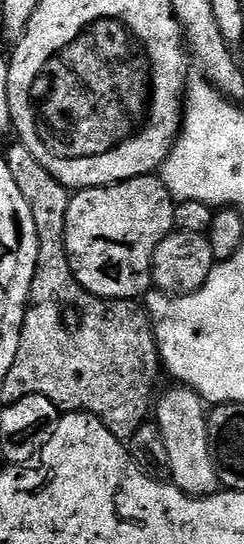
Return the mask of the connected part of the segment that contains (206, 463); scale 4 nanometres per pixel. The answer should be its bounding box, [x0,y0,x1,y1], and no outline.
[156,387,220,496]

